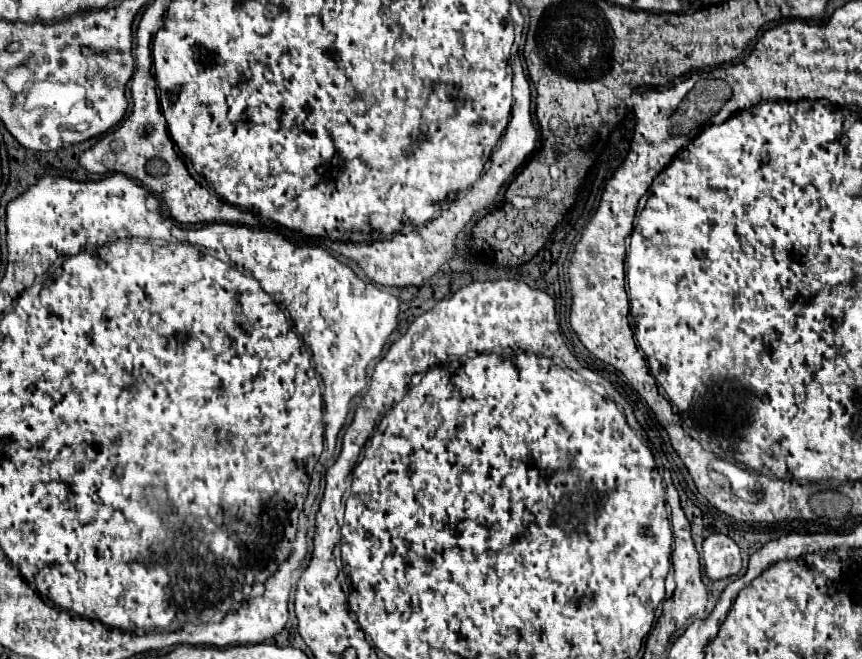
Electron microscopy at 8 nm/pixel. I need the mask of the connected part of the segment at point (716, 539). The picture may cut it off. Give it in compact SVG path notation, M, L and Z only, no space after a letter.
M711 534L703 542L703 560L709 580L723 580L741 572L739 546L725 534Z

